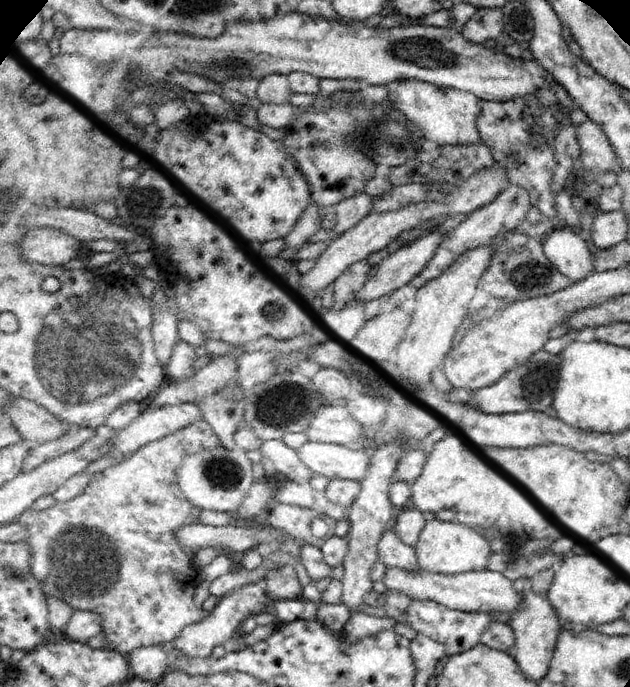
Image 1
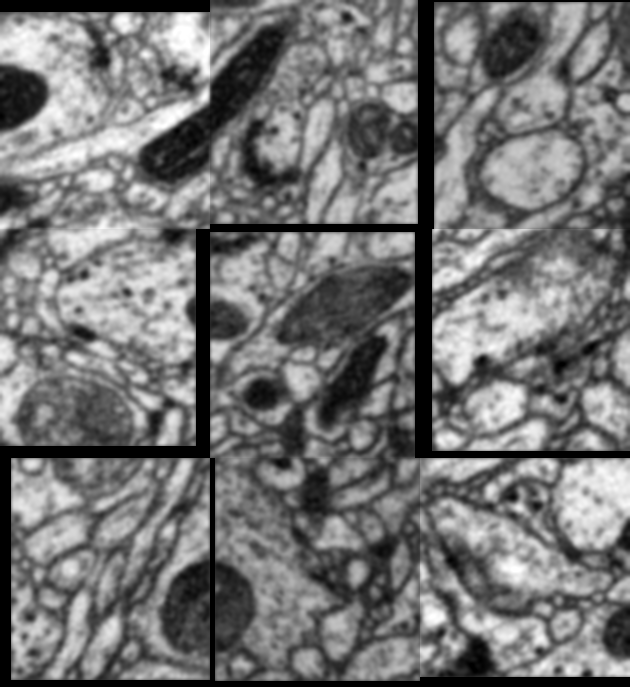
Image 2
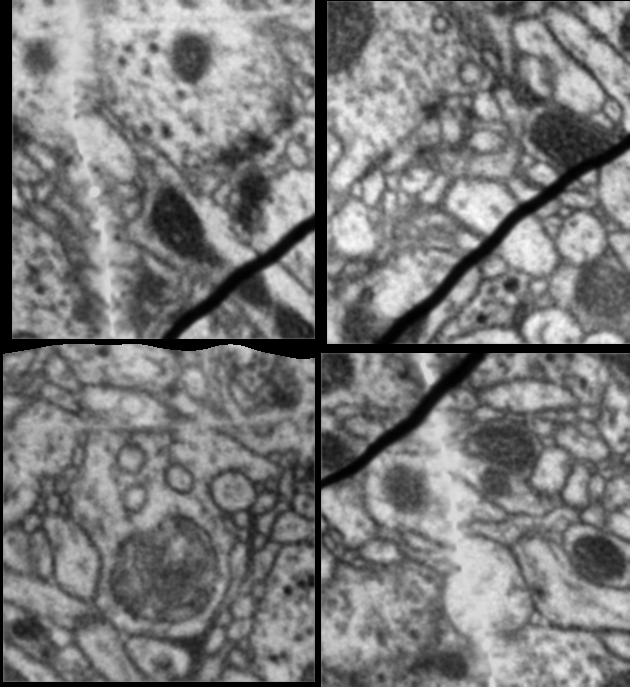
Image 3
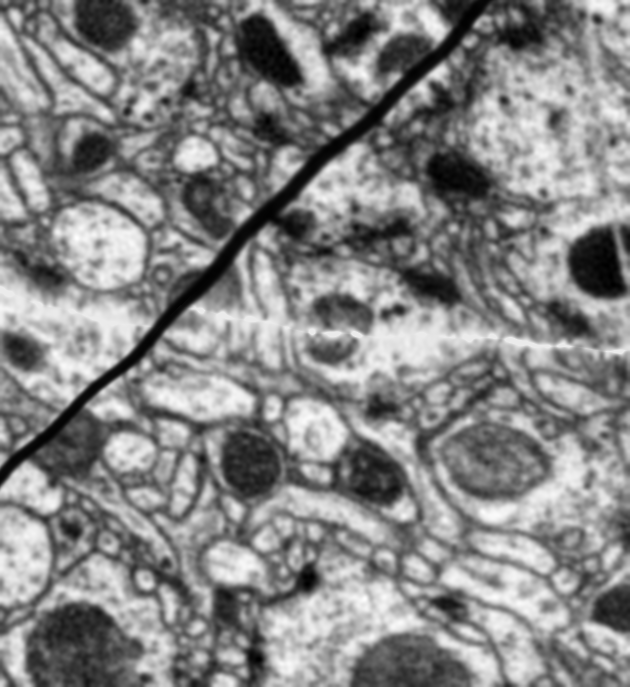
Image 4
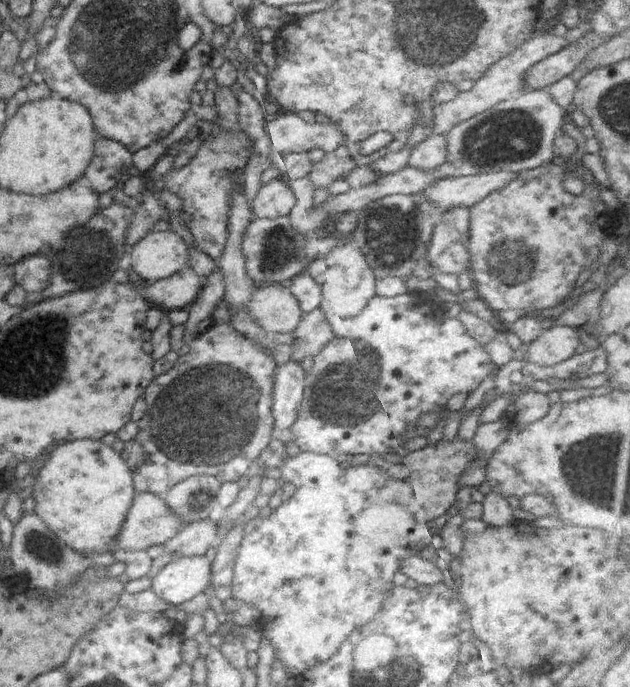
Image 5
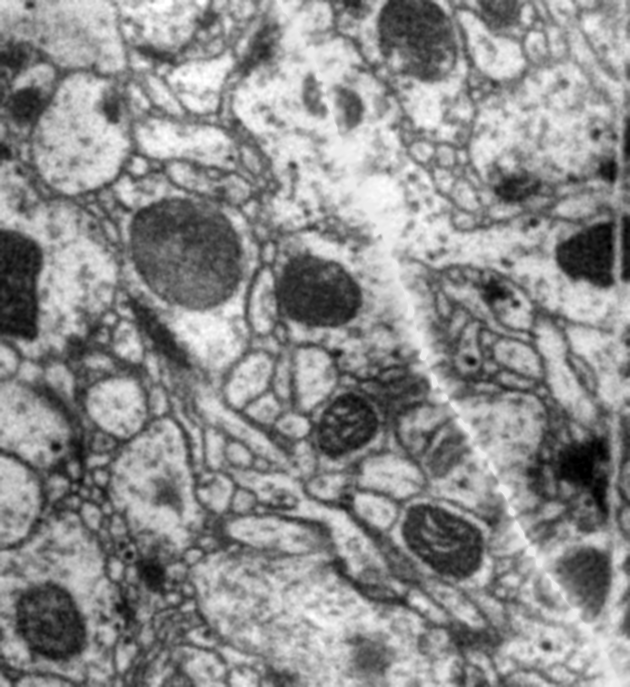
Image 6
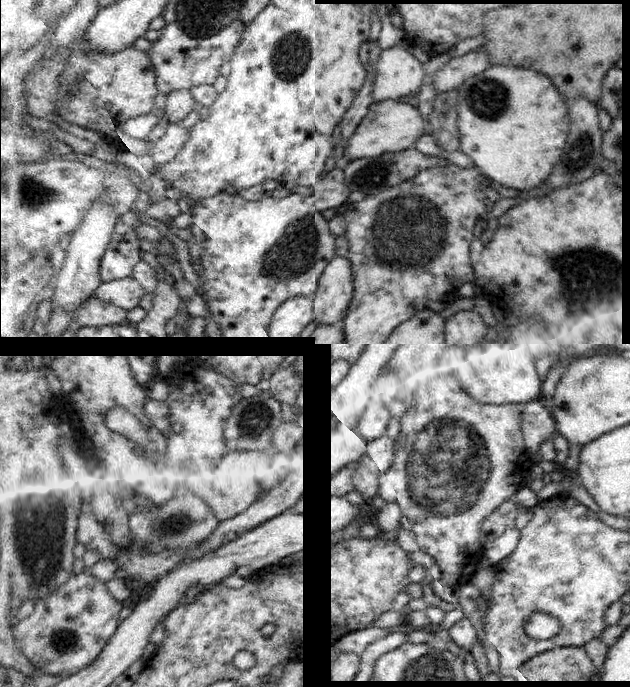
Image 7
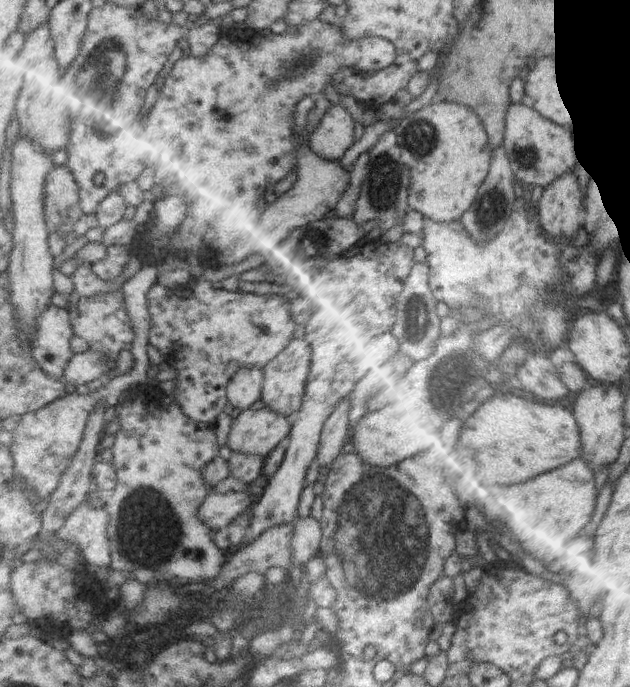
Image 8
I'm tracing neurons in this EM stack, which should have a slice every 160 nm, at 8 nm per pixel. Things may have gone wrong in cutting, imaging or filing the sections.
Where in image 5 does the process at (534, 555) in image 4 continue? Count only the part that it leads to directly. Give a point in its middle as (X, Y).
(462, 191)

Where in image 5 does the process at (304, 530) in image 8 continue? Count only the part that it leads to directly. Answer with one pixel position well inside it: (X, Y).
(273, 199)

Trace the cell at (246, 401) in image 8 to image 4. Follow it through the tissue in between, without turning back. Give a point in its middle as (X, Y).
(311, 429)

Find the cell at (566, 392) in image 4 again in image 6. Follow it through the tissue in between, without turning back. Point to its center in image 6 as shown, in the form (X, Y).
(517, 357)

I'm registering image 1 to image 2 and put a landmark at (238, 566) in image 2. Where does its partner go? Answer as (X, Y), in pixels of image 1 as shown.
(131, 549)

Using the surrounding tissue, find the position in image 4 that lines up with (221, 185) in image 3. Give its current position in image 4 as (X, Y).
(449, 118)

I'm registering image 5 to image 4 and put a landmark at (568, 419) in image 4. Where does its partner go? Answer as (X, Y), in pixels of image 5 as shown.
(573, 306)

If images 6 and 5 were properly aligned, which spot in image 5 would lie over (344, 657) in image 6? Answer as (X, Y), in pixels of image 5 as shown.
(425, 17)

